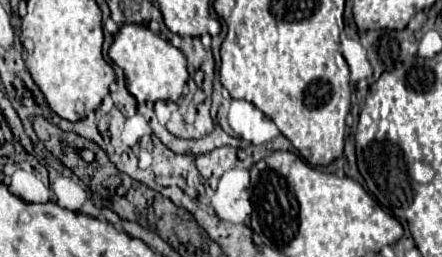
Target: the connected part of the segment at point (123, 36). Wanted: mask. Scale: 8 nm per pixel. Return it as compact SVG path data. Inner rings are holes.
M123 23L109 47L109 57L115 65L119 65L125 73L127 89L135 95L137 101L177 101L183 93L183 85L189 79L187 63L183 53L173 47L169 41L163 41L157 33L153 33L147 25L141 23Z

